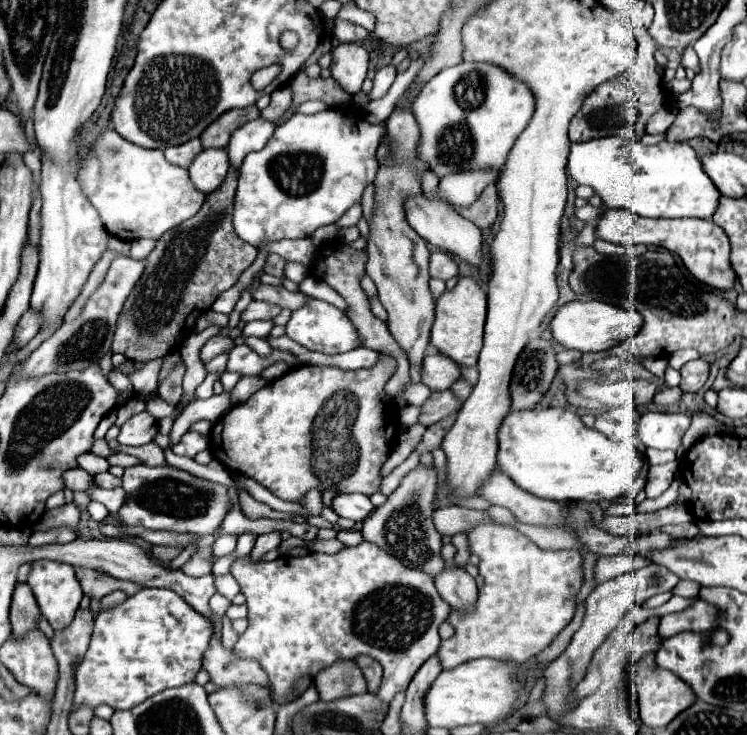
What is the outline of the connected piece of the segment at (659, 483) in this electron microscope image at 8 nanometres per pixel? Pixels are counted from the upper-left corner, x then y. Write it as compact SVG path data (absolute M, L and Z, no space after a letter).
M668 462L662 466L650 466L648 478L646 478L646 498L658 498L662 492L666 492L674 480L674 470L676 462Z

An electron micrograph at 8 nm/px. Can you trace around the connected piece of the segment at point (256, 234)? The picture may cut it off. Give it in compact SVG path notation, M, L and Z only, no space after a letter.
M328 108L324 112L316 112L316 114L294 114L290 120L286 120L284 124L280 124L274 132L274 136L268 140L268 144L258 150L258 152L250 152L240 168L240 178L238 178L238 190L236 190L236 198L234 198L234 228L236 228L236 234L244 240L244 242L250 242L252 246L256 246L259 249L258 256L254 263L240 276L238 282L230 289L223 292L218 298L219 310L224 314L230 314L237 301L239 300L241 293L247 289L253 281L253 275L260 271L266 261L266 251L264 251L262 242L274 242L274 240L282 240L282 238L306 238L306 236L312 236L320 226L328 226L328 224L334 224L350 206L362 202L362 194L366 190L368 184L374 182L376 178L376 172L378 172L378 160L376 160L376 150L382 142L386 134L386 126L384 124L370 124L364 116L362 110L344 110L344 108Z

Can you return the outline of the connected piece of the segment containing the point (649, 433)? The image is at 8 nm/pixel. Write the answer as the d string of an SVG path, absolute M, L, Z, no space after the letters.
M646 412L640 416L638 436L646 448L676 452L688 428L690 428L690 418L686 414Z

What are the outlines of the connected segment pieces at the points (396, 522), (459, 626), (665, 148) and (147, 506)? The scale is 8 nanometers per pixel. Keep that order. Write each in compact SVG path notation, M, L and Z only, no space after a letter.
M418 464L412 472L408 472L400 486L388 496L388 500L374 508L370 516L362 522L362 536L366 542L372 542L392 556L398 556L410 568L418 568L430 576L436 576L444 568L444 560L440 558L442 536L432 524L434 512L434 496L436 496L436 468Z
M484 524L468 534L470 552L480 556L484 588L478 592L470 612L452 610L448 624L456 628L454 638L444 640L438 656L442 668L454 668L474 658L498 658L526 662L572 620L574 598L582 586L582 556L578 550L542 550L516 528Z
M620 136L572 144L568 172L578 184L592 186L606 208L626 208L646 218L712 218L720 192L702 170L698 154L686 142L646 146Z
M134 466L126 468L122 476L122 486L126 488L126 504L118 510L118 518L126 526L144 526L150 530L168 530L180 534L196 536L196 552L182 566L188 576L210 574L212 568L212 544L218 538L218 530L226 514L232 510L232 500L228 496L228 486L196 478L190 472L170 468L170 466Z

